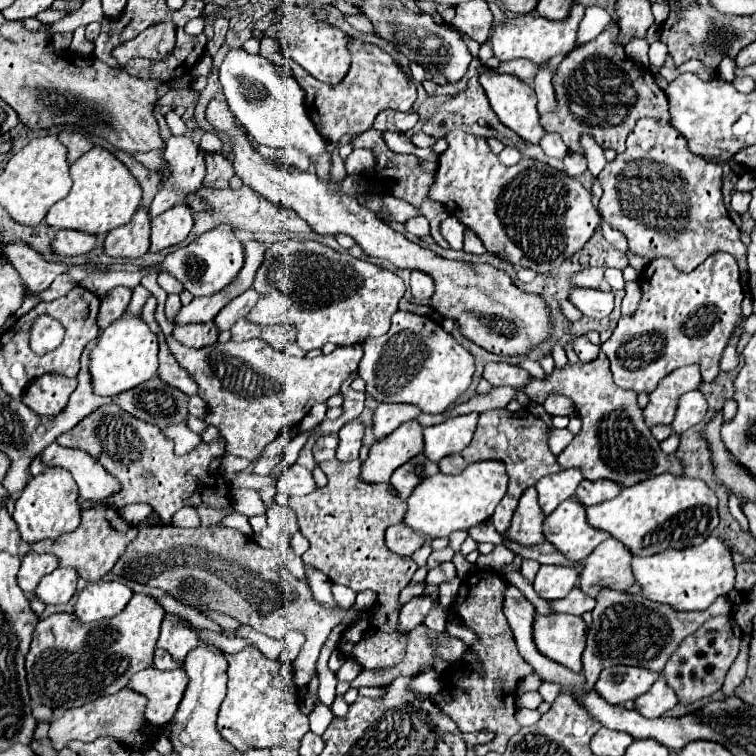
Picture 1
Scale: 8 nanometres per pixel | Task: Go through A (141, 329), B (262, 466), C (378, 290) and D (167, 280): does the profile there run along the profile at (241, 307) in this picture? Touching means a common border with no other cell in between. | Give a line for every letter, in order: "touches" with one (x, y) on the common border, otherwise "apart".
A: apart
B: apart
C: touches (256, 301)
D: apart

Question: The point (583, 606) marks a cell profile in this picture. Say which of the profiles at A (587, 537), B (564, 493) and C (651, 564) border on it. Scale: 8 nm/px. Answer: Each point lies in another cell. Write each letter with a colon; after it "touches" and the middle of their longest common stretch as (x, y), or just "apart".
A: apart
B: apart
C: apart

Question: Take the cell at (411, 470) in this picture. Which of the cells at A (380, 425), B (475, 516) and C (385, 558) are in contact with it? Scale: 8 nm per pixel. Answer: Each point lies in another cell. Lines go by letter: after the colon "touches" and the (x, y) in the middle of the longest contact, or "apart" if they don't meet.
A: apart
B: touches (419, 484)
C: touches (395, 492)

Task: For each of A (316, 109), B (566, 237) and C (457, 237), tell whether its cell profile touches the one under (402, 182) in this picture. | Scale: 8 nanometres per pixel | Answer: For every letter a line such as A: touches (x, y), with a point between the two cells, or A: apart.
A: touches (364, 131)
B: touches (436, 201)
C: touches (441, 232)

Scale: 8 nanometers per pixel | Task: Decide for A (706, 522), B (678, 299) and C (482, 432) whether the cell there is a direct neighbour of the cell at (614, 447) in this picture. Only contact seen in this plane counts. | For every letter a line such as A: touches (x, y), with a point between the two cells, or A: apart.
A: touches (652, 477)
B: touches (612, 374)
C: touches (559, 463)

